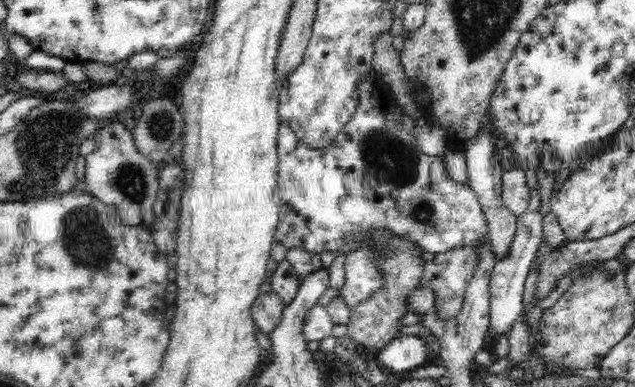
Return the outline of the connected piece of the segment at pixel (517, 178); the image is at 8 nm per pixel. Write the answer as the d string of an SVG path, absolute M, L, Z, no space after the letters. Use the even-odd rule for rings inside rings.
M513 166L510 171L503 173L502 184L503 204L516 217L520 217L527 210L533 194L526 182L524 170L519 170L519 167Z

